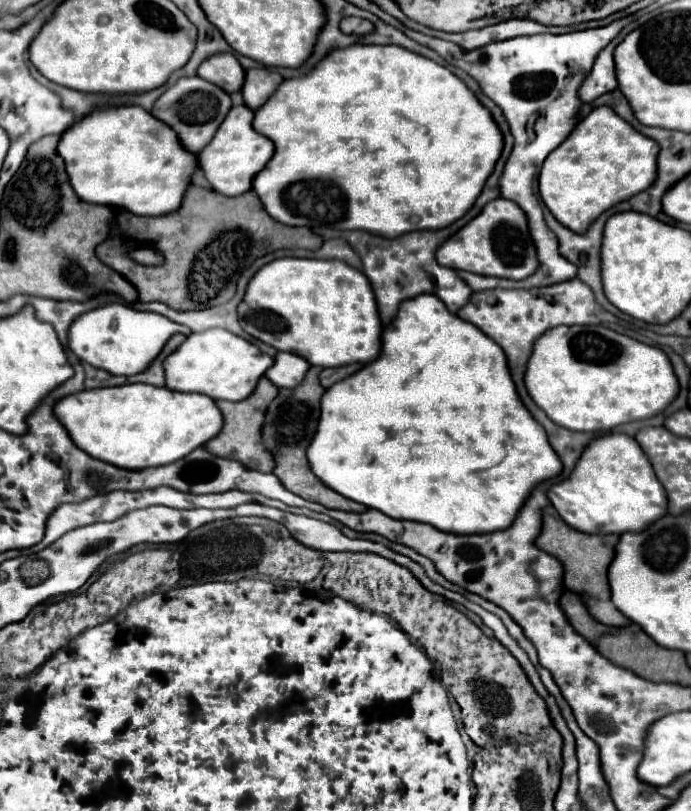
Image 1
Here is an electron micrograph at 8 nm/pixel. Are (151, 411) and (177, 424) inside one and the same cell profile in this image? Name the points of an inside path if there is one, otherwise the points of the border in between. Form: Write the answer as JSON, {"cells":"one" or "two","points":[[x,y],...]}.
{"cells":"one","points":[[165,417]]}

